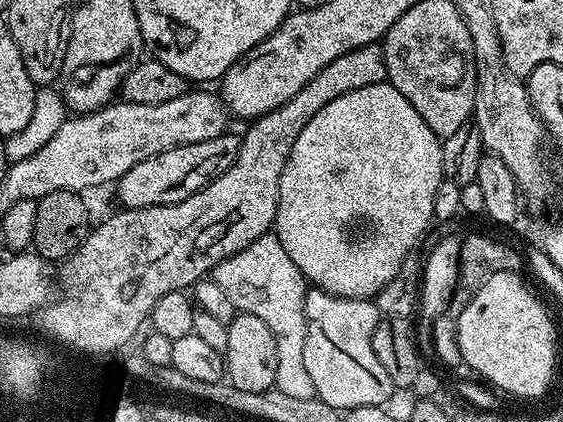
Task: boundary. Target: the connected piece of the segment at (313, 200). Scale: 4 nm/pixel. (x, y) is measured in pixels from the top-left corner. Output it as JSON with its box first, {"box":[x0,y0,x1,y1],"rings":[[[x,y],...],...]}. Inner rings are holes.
{"box":[274,80,445,299],"rings":[[[385,80],[382,84],[370,84],[366,88],[358,88],[358,92],[346,92],[346,96],[338,96],[338,100],[330,100],[306,128],[294,140],[294,148],[290,148],[290,156],[284,165],[284,171],[280,177],[280,195],[278,196],[278,208],[276,209],[276,221],[274,233],[276,239],[286,248],[286,256],[298,264],[298,268],[304,273],[305,279],[313,287],[336,294],[339,298],[367,298],[375,299],[383,286],[390,284],[392,277],[398,272],[402,260],[417,249],[416,241],[429,232],[434,219],[434,192],[438,192],[438,184],[445,181],[444,177],[444,148],[442,139],[427,127],[425,120],[414,110],[414,105],[406,100],[402,93],[398,92],[391,83]]]}

